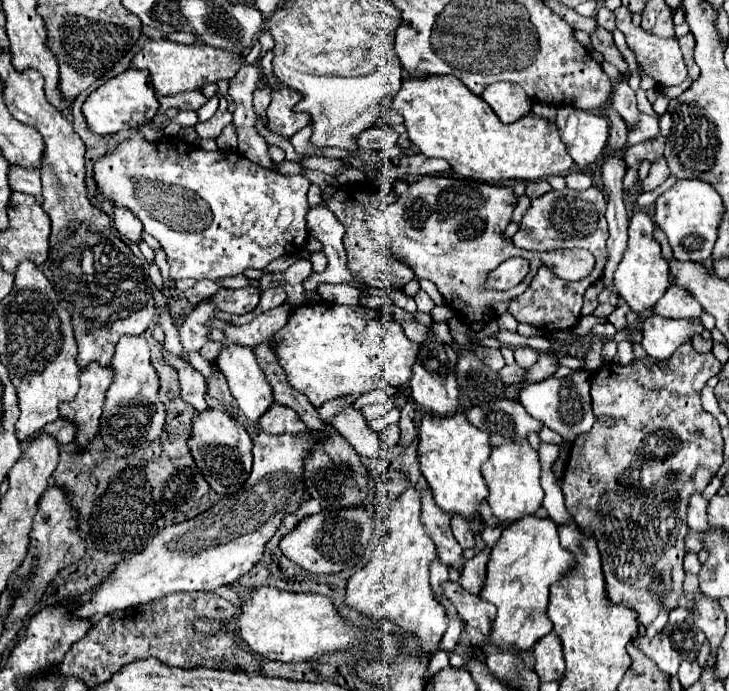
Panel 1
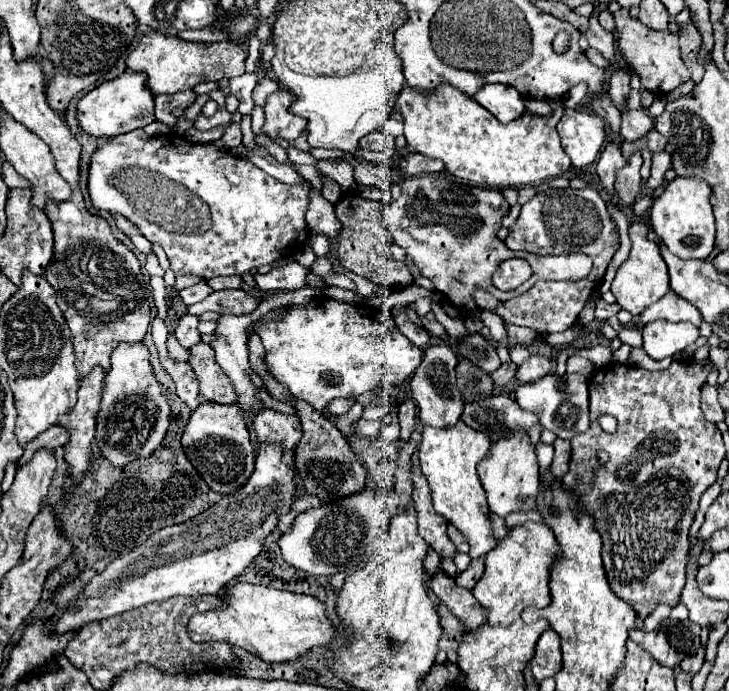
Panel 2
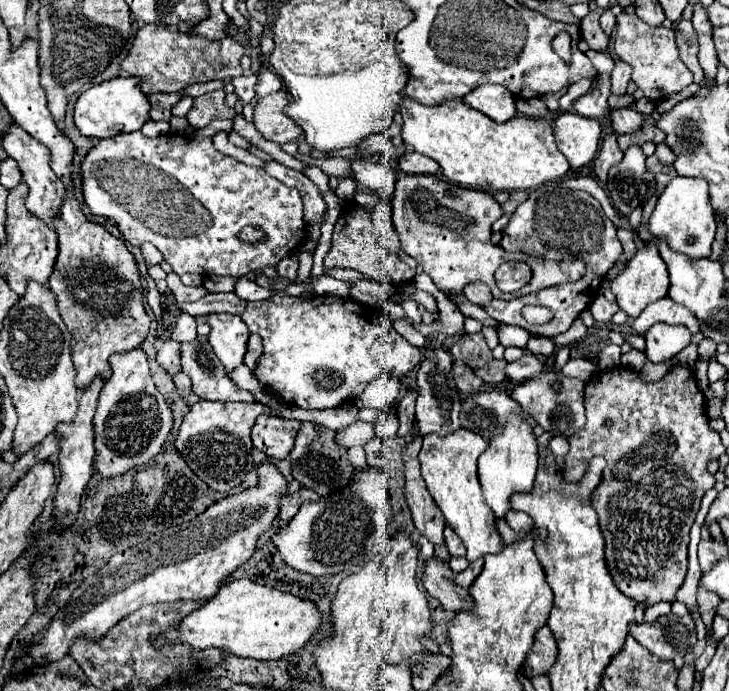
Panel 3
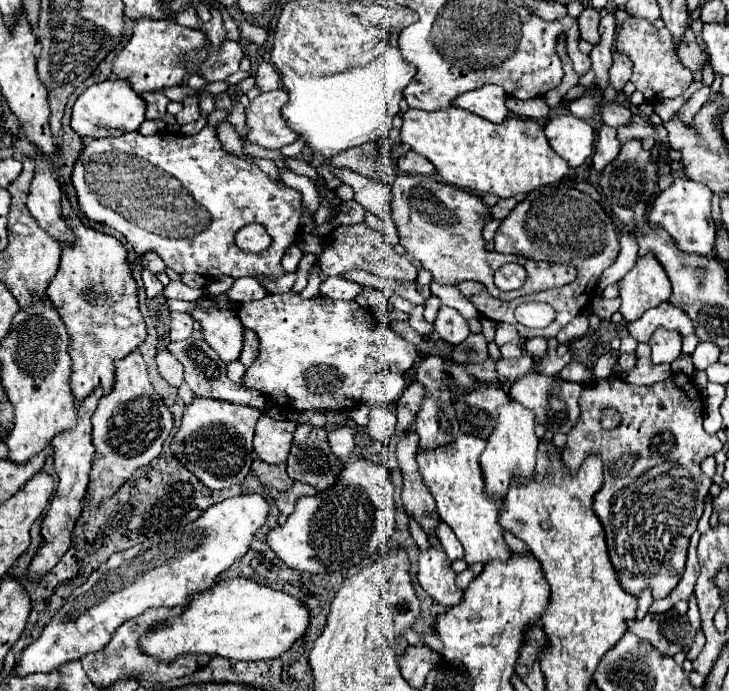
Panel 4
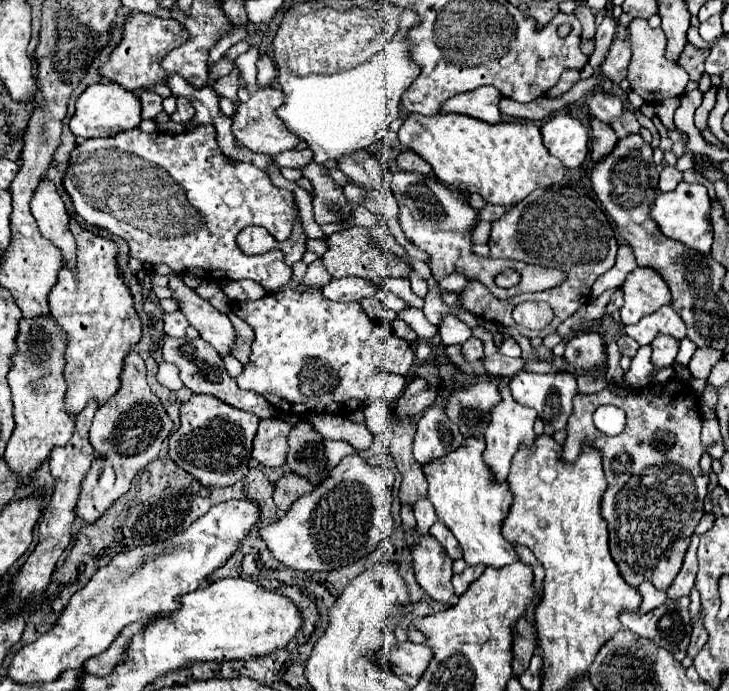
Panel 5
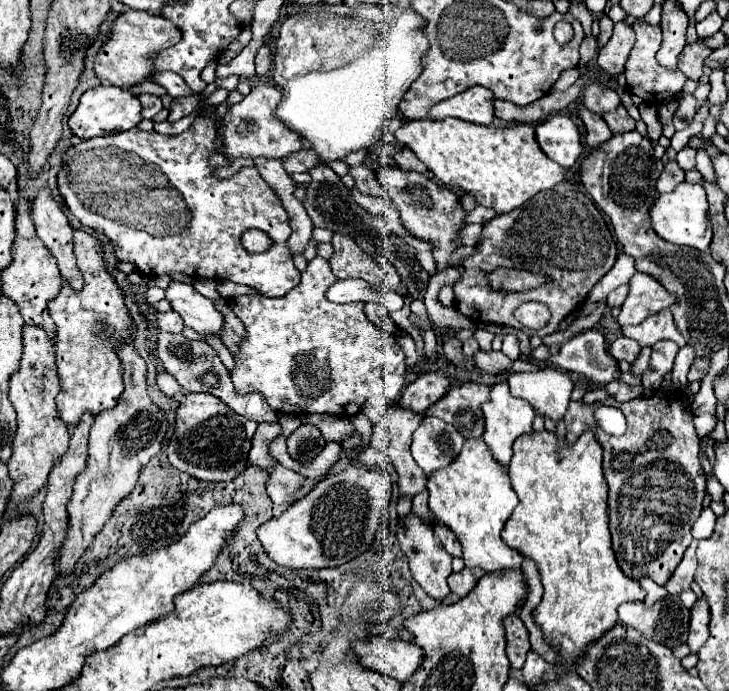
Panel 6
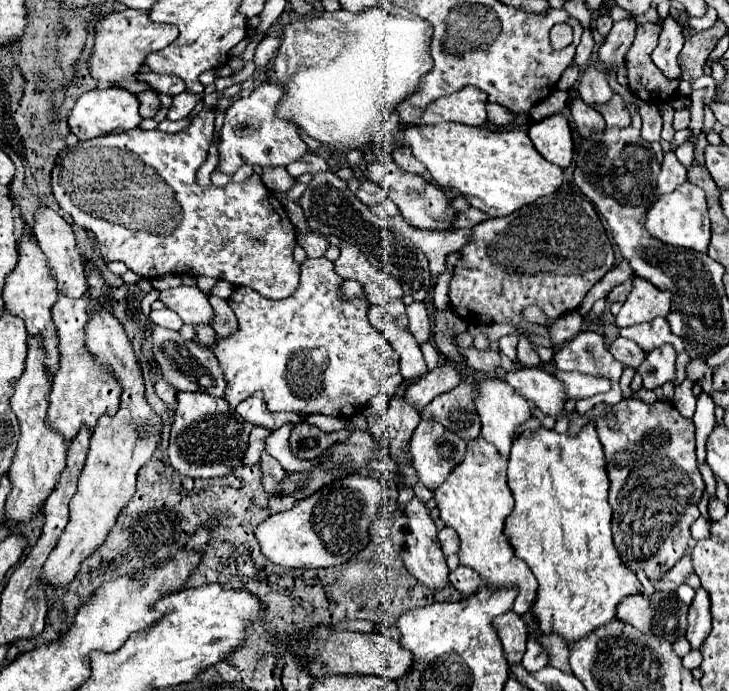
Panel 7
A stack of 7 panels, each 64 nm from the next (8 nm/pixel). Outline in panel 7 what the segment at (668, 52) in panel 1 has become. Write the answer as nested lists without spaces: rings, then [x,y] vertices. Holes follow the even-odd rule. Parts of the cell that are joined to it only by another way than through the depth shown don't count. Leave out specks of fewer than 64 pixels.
[[[640,24],[636,30],[636,40],[626,54],[630,92],[644,102],[658,98],[670,100],[678,90],[678,82],[672,84],[672,80],[668,80],[650,58],[652,50],[658,44],[658,38],[660,38],[658,24]]]

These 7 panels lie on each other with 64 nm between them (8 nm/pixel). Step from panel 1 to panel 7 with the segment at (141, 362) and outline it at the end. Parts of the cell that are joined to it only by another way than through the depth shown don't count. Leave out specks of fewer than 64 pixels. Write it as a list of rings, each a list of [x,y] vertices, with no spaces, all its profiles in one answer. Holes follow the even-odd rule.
[[[98,306],[90,312],[90,320],[84,332],[86,348],[94,356],[96,364],[108,368],[122,388],[120,410],[112,418],[104,416],[104,420],[100,420],[100,424],[96,426],[96,432],[92,434],[86,466],[80,474],[80,488],[72,498],[72,520],[68,522],[68,528],[60,536],[60,542],[56,544],[40,572],[40,582],[50,588],[70,584],[76,578],[80,564],[106,540],[118,520],[120,510],[136,494],[136,474],[152,458],[162,430],[160,416],[154,414],[144,398],[142,372],[122,324],[114,318],[112,312]]]

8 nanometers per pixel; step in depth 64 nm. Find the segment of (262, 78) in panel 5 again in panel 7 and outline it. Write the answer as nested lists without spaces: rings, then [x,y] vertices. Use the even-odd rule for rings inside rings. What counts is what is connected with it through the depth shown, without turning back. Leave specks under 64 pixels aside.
[[[268,36],[268,38],[264,38],[264,40],[258,44],[256,54],[254,54],[254,62],[256,62],[256,66],[258,66],[258,68],[264,68],[264,66],[274,58],[274,54],[276,54],[276,50],[278,50],[280,42],[282,42],[280,38]]]

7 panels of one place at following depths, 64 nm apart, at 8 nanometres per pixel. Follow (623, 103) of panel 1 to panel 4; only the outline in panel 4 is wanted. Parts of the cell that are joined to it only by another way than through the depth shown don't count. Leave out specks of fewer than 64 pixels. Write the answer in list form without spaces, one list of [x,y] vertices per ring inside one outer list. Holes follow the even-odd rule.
[[[612,52],[612,68],[608,70],[608,76],[610,76],[610,84],[616,88],[616,90],[622,90],[624,84],[630,80],[632,76],[632,62],[626,54],[620,54],[620,52]]]

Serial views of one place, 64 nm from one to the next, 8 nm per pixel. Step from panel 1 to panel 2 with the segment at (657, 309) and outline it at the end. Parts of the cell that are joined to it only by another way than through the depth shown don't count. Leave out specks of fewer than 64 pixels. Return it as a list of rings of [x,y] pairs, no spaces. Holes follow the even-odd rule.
[[[668,292],[658,302],[650,304],[638,318],[638,322],[644,326],[654,320],[668,320],[668,322],[692,322],[696,328],[700,328],[700,312],[692,308],[686,300],[680,300],[674,292]]]

